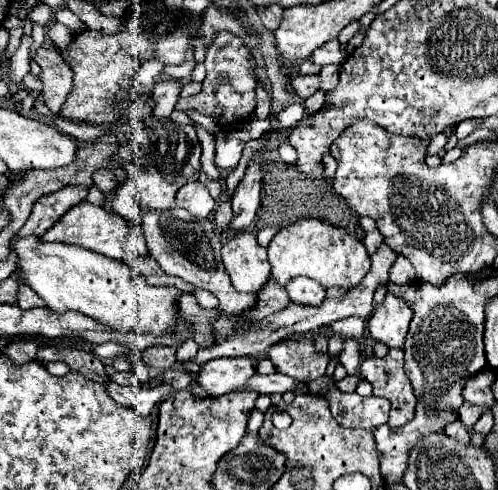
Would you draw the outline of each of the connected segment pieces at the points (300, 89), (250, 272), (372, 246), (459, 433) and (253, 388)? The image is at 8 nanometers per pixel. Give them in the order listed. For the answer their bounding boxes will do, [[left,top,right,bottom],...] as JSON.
[[290,74,320,98],[222,232,270,292],[364,230,382,254],[446,420,470,442],[238,372,308,394]]

